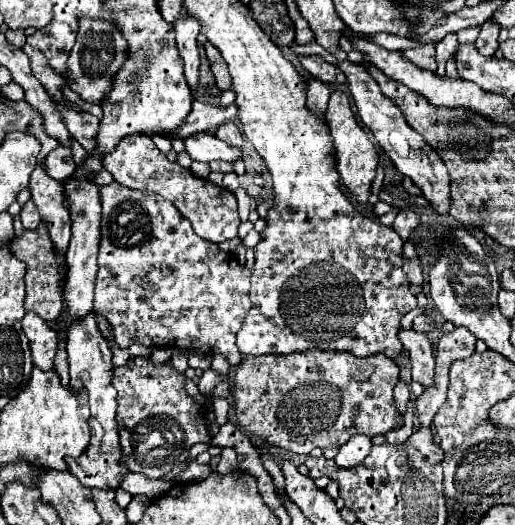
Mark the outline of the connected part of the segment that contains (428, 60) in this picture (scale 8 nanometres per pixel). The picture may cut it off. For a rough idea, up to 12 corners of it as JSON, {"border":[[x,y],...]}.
{"border":[[432,45],[404,49],[420,69],[436,69]]}

